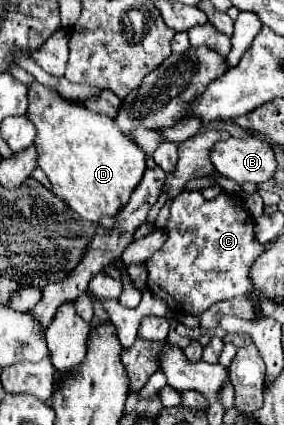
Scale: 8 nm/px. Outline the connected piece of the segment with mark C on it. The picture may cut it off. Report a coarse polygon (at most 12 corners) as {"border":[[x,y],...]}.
{"border":[[237,195],[171,203],[151,293],[197,317],[265,251]]}

